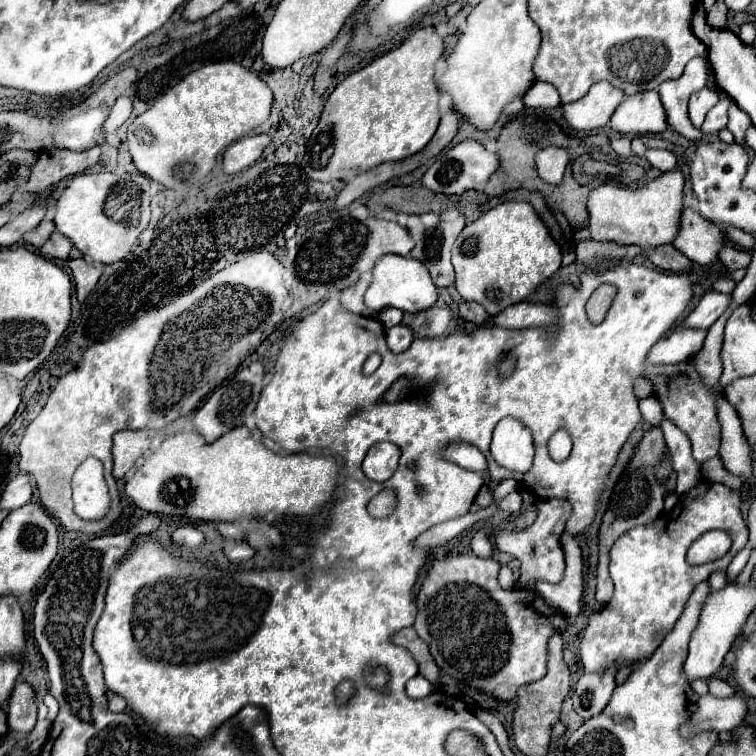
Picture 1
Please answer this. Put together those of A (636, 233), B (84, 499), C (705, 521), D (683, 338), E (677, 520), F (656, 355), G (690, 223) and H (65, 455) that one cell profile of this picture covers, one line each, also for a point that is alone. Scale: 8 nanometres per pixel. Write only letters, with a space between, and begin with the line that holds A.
A
B
C E
D F
G
H

